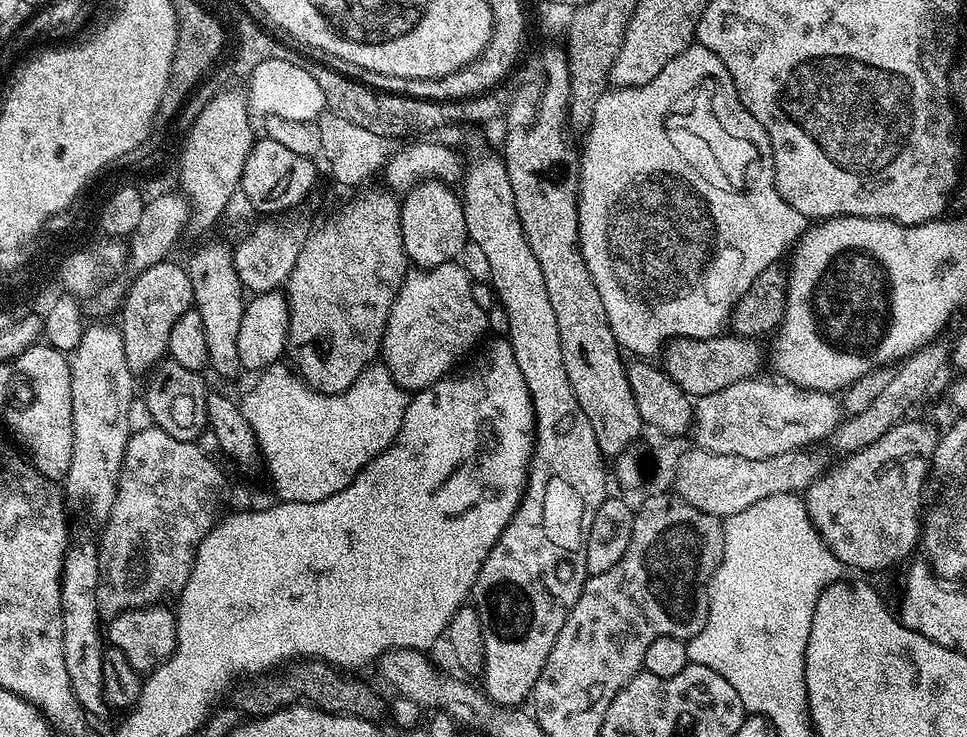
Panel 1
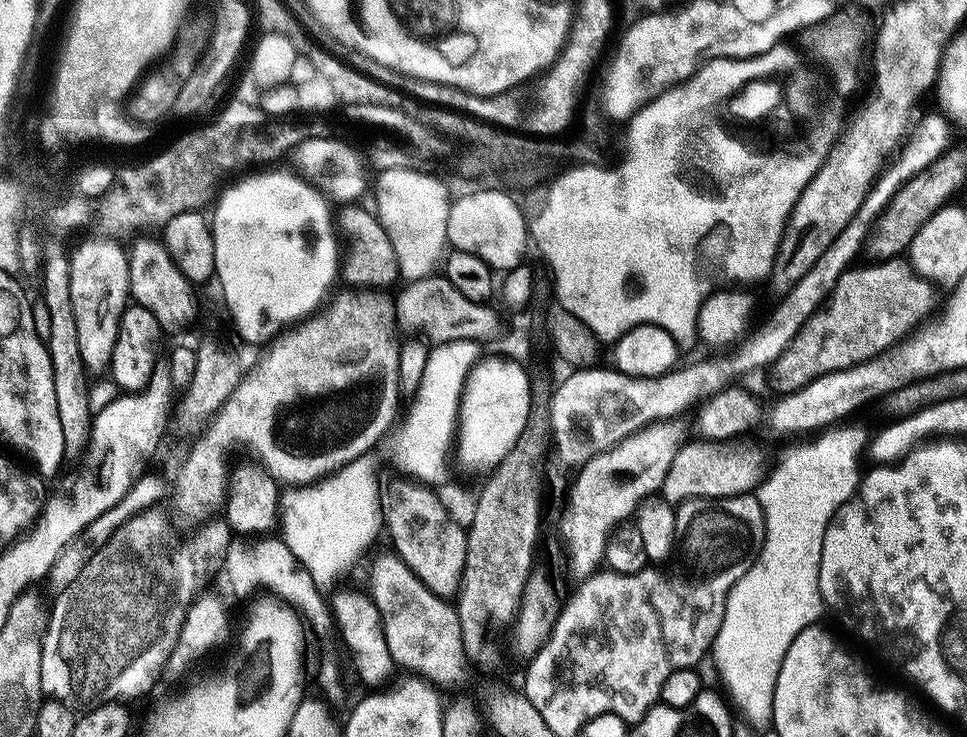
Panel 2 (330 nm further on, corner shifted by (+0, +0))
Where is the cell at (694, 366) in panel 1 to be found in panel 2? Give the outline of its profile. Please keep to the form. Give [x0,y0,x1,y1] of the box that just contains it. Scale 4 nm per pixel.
[770,258,937,393]

